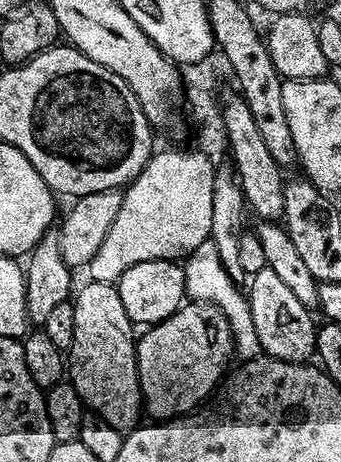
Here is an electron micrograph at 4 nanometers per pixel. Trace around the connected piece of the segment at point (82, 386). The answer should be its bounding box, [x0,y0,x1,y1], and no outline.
[67,279,143,431]

